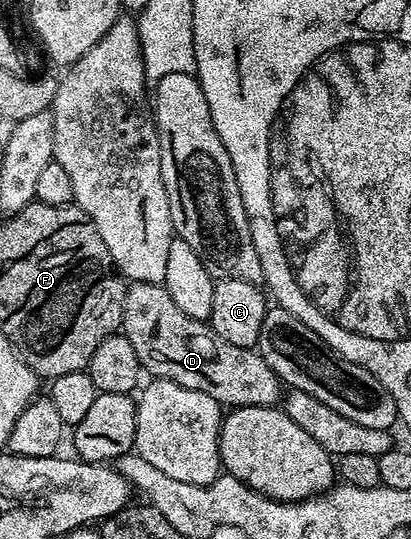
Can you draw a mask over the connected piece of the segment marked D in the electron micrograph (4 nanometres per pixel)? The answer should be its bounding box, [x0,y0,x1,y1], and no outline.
[122,284,281,408]

